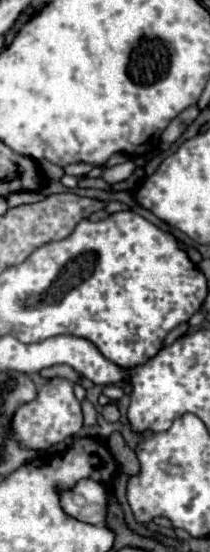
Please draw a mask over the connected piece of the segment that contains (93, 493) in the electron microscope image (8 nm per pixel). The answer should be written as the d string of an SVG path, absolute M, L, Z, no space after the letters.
M81 479L73 485L73 489L59 489L59 499L65 515L89 525L105 523L109 493L101 483L93 479Z

